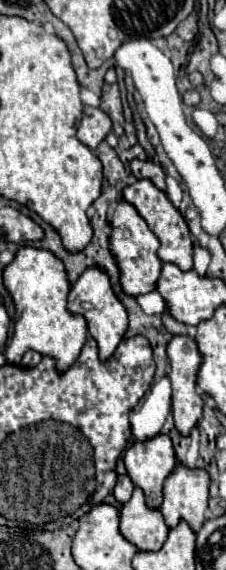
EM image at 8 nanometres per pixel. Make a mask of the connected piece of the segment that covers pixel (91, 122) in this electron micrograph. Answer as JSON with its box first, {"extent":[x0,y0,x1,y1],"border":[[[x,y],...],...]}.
{"extent":[78,107,112,149],"border":[[[98,107],[84,109],[84,117],[78,127],[78,139],[84,145],[88,145],[90,149],[96,149],[110,131],[112,131],[112,121],[102,109]]]}

